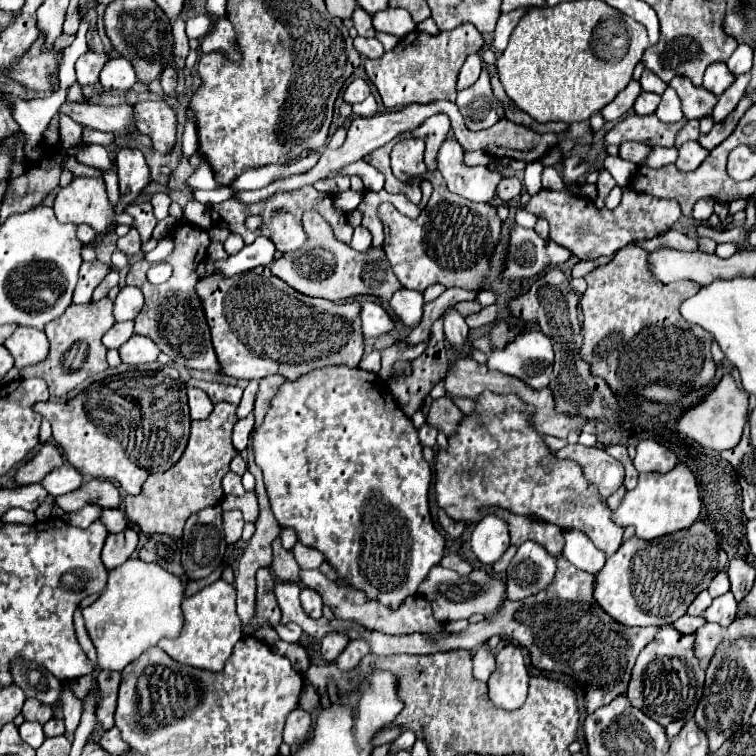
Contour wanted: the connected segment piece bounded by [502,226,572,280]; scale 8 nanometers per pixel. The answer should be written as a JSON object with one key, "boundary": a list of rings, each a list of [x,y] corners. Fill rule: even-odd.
{"boundary":[[[514,226],[510,230],[510,252],[504,278],[530,278],[550,266],[564,264],[572,254],[552,240],[542,240],[534,230]]]}

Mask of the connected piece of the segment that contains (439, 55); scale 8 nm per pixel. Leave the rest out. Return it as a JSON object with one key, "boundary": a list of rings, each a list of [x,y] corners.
{"boundary":[[[462,24],[450,32],[440,32],[438,36],[414,30],[408,36],[400,38],[400,44],[392,52],[386,52],[378,60],[364,60],[364,68],[368,78],[378,88],[386,108],[406,106],[414,102],[428,104],[444,98],[454,102],[456,74],[470,54],[480,52],[482,44],[484,44],[482,34],[476,32],[472,24]]]}

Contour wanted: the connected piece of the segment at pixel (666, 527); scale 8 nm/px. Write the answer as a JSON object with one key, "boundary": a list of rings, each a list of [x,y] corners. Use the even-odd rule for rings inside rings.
{"boundary":[[[676,464],[674,470],[666,474],[660,472],[640,474],[638,486],[630,490],[624,502],[620,504],[620,508],[612,512],[612,520],[618,526],[634,526],[638,538],[652,540],[692,526],[700,516],[700,508],[702,508],[702,500],[700,500],[696,476],[688,466]]]}

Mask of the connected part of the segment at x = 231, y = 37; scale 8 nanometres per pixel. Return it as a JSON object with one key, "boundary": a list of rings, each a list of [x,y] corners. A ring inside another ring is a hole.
{"boundary":[[[226,17],[216,20],[214,30],[202,40],[200,50],[202,50],[204,54],[220,52],[220,54],[224,54],[224,58],[230,60],[230,62],[240,62],[240,60],[242,60],[242,50],[240,50],[238,42],[236,42],[234,26],[230,24],[230,21]]]}

